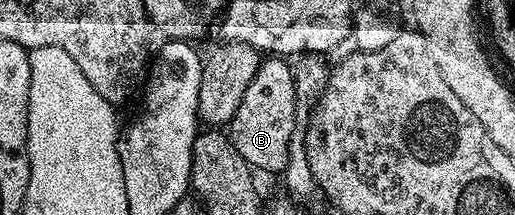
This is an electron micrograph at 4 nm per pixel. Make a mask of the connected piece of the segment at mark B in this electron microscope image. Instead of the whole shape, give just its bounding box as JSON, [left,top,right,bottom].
[228,57,299,173]

